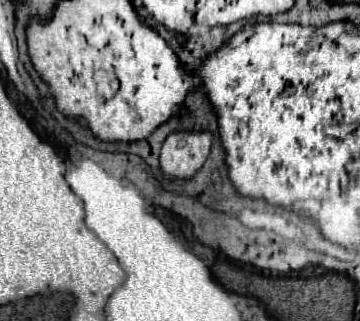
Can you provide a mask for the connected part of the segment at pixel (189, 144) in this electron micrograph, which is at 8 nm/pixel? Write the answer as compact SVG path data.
M209 131L171 133L164 141L159 161L161 171L170 179L191 177L209 157L213 135Z

